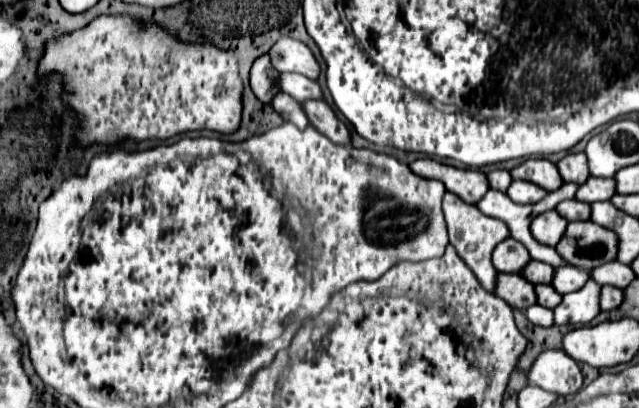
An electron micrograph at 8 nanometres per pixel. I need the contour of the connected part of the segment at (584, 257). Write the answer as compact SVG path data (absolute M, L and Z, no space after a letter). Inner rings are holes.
M570 221L556 251L566 263L592 271L592 267L600 263L614 261L616 235L592 221ZM572 239L576 243L572 243Z

